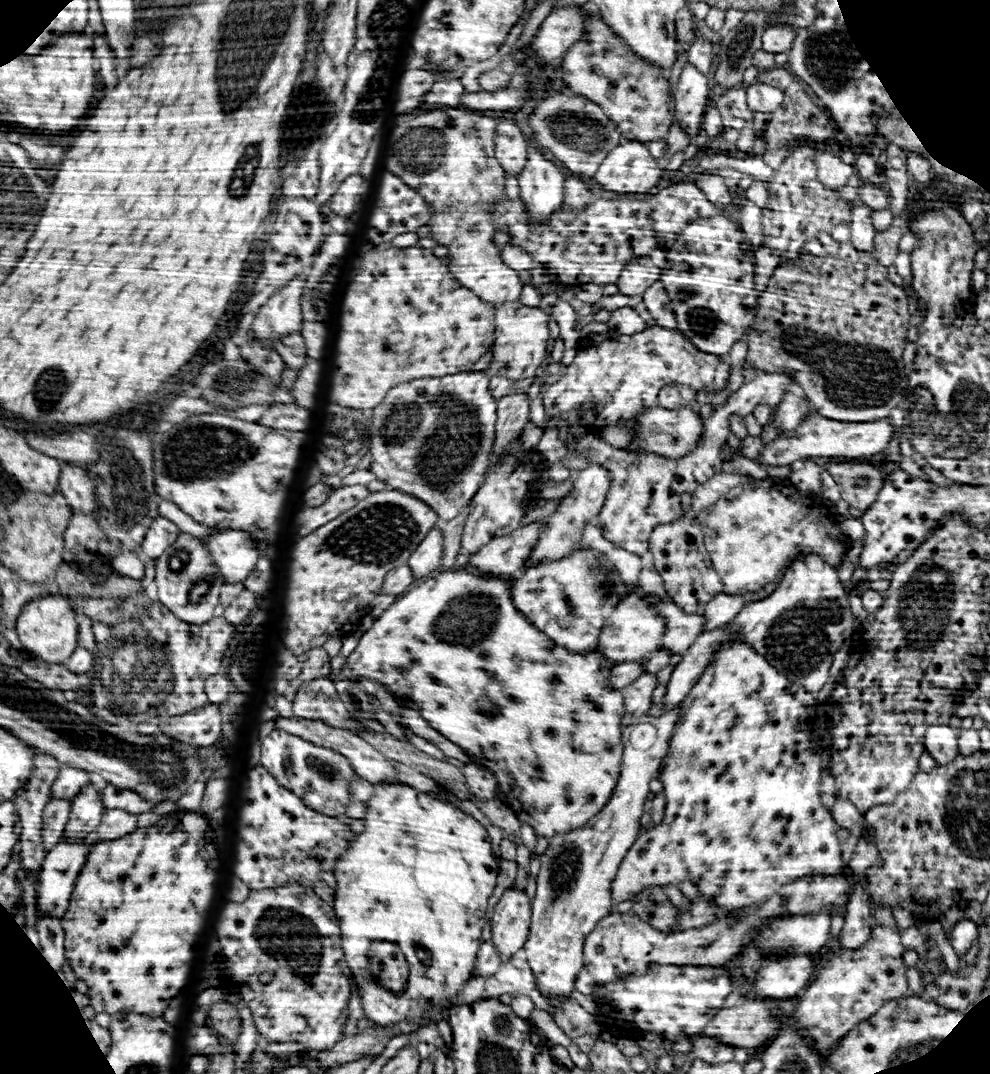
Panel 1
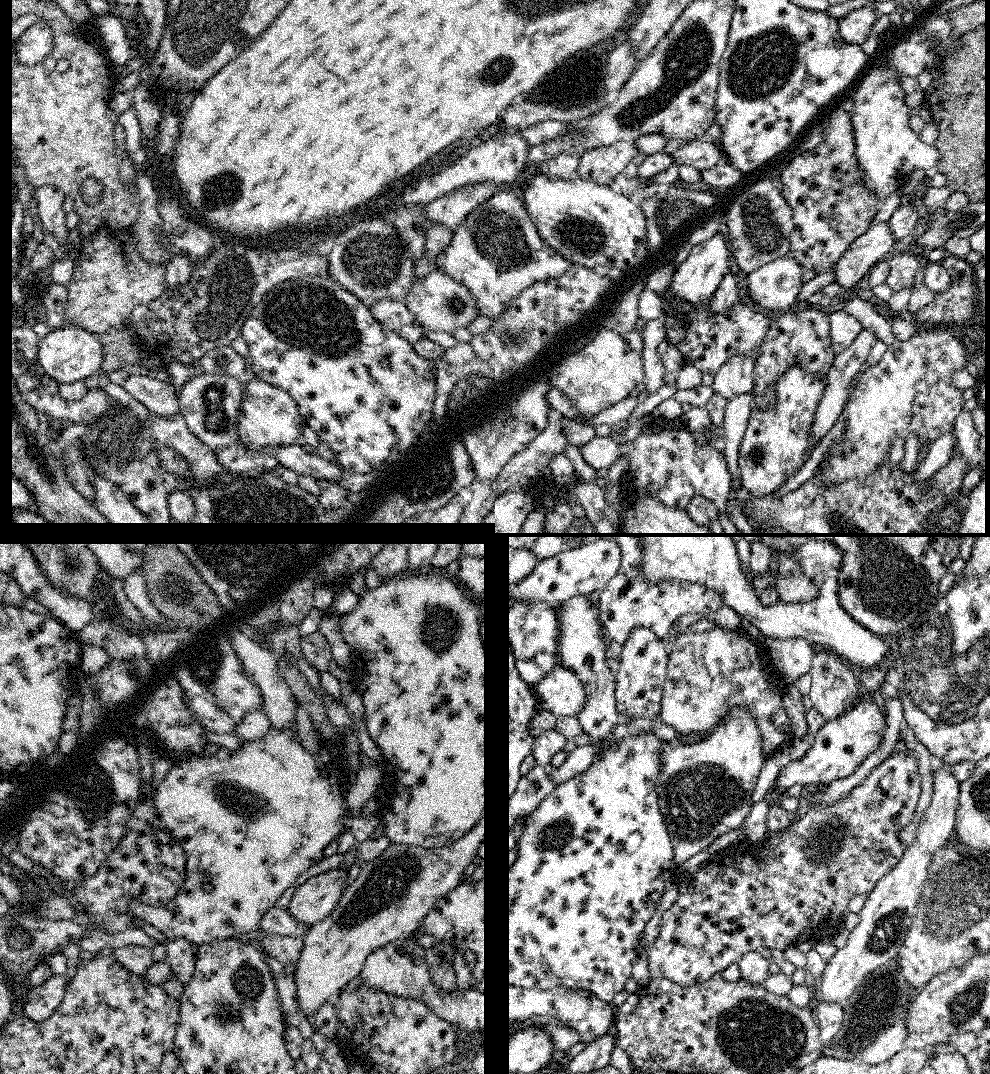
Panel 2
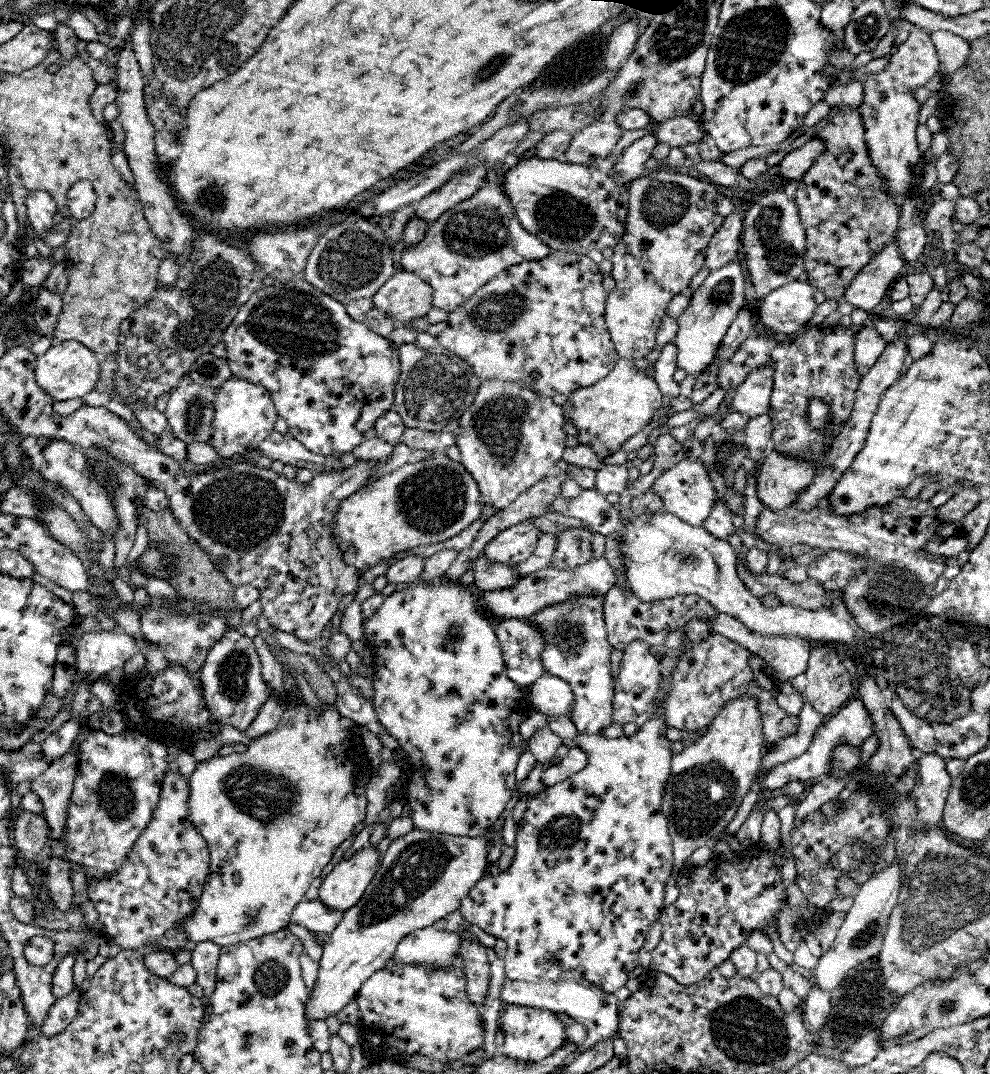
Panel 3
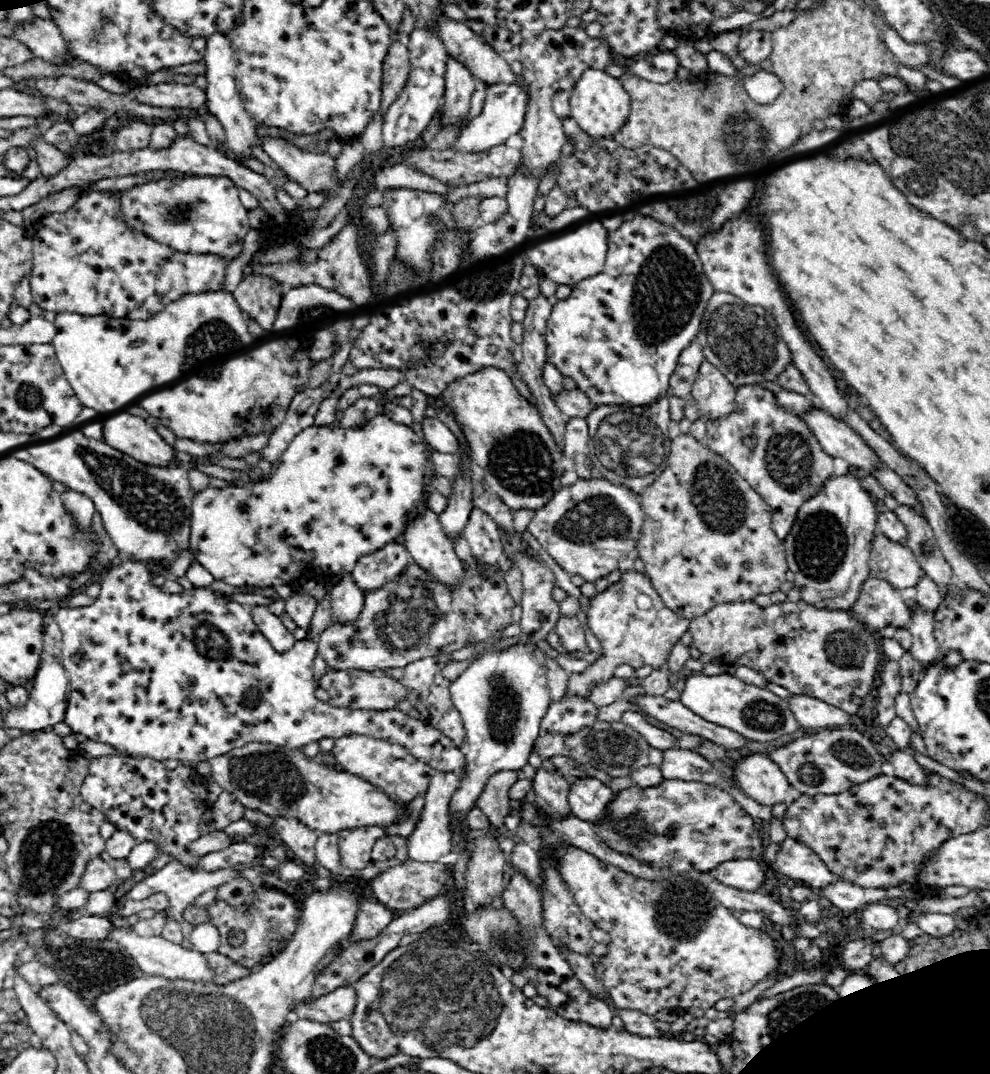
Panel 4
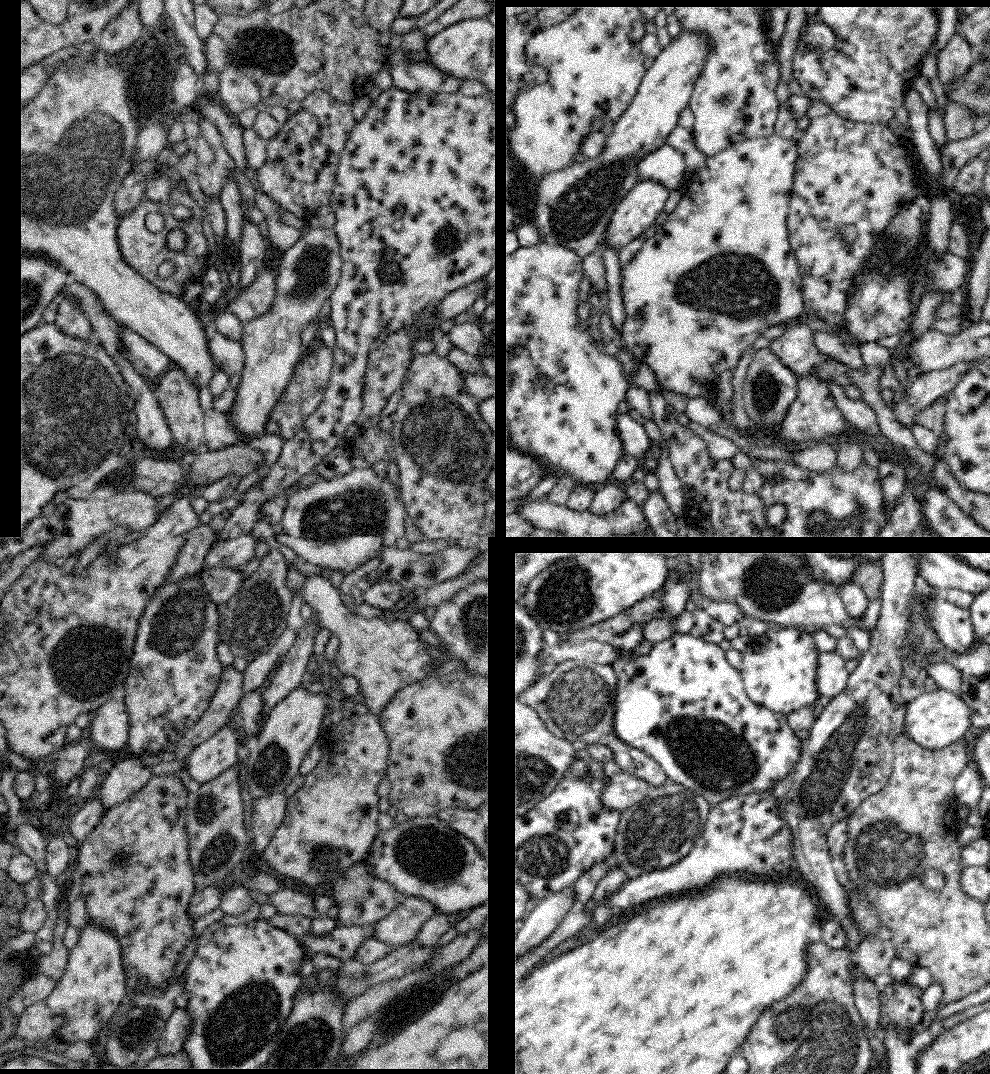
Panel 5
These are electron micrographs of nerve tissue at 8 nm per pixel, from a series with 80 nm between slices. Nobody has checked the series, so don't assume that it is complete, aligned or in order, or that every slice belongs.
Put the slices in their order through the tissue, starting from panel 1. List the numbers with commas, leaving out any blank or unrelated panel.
1, 2, 3, 4, 5

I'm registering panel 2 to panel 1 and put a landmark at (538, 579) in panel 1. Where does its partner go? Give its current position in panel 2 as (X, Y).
(532, 605)

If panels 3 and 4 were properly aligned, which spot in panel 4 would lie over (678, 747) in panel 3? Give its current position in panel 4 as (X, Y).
(315, 747)

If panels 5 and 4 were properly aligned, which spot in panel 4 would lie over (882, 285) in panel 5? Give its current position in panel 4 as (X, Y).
(188, 213)

